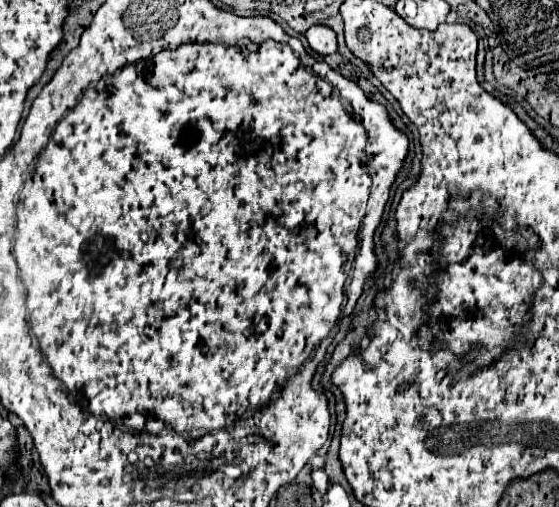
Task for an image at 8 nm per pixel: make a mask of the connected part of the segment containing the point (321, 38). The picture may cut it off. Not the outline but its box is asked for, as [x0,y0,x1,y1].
[304,25,336,57]

